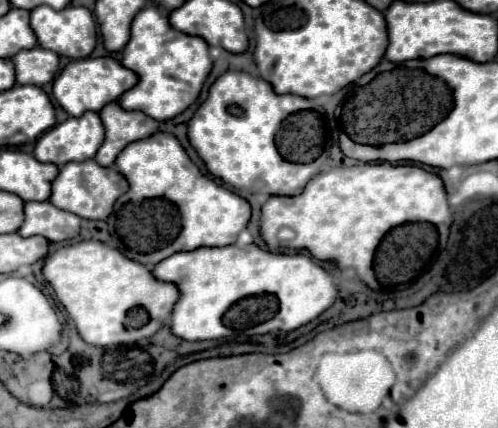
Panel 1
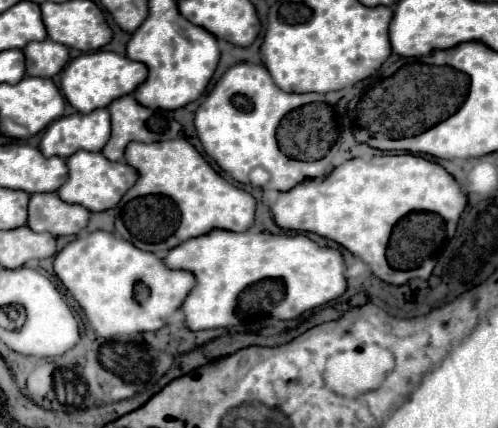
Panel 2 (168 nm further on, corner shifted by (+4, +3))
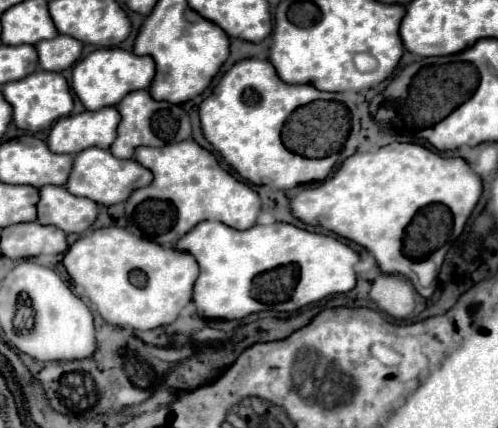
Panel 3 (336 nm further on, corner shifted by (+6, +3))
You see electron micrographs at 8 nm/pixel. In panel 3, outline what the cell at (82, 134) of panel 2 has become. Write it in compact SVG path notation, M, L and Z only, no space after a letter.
M115 106L65 116L53 126L47 146L49 150L63 154L77 154L91 146L109 148L117 138L119 122L121 114Z

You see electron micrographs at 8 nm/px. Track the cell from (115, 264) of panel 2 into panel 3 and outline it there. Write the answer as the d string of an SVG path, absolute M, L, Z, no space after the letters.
M117 226L99 228L79 238L67 250L63 264L73 284L83 290L105 322L133 330L153 330L171 324L191 302L199 270L189 252L159 246Z

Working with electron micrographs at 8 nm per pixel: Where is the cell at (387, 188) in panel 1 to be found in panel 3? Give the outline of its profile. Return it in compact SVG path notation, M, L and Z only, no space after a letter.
M391 142L377 152L357 152L349 156L323 184L301 190L291 200L291 210L299 220L311 226L321 224L323 228L365 246L383 272L407 276L417 292L427 298L435 288L423 288L417 274L411 270L411 262L403 254L405 228L423 206L439 202L451 208L451 212L473 212L479 196L481 178L463 158L443 158L413 142Z

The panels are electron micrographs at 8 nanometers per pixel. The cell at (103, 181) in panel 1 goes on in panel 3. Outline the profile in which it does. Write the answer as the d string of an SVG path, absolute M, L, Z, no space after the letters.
M87 148L75 156L71 176L67 180L67 190L77 196L85 196L89 200L95 200L97 204L119 204L125 202L133 190L149 186L153 180L151 170L143 168L137 160L121 160L115 158L109 150L103 148Z

